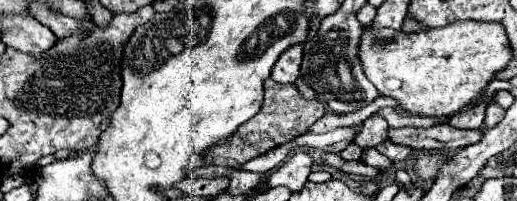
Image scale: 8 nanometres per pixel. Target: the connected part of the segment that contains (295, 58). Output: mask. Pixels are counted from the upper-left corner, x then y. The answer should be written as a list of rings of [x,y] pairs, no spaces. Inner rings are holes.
[[[292,46],[286,50],[272,70],[272,80],[280,84],[290,84],[300,76],[300,62],[302,62],[302,46]]]

